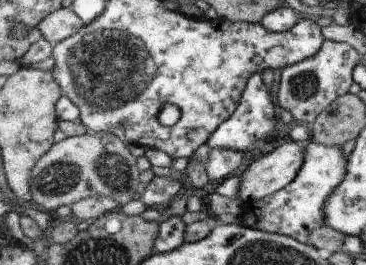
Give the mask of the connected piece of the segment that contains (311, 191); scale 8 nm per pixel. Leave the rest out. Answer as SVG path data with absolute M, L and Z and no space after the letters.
M309 139L305 143L306 159L297 177L282 190L262 200L243 203L239 222L266 232L277 232L308 243L310 235L318 227L326 225L326 203L339 187L349 170L349 159L341 153L339 146L324 146Z

